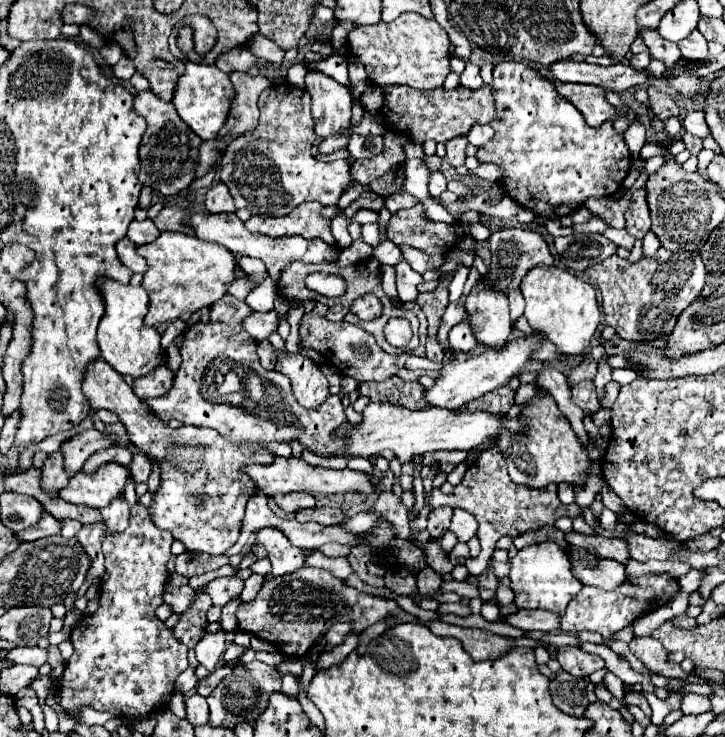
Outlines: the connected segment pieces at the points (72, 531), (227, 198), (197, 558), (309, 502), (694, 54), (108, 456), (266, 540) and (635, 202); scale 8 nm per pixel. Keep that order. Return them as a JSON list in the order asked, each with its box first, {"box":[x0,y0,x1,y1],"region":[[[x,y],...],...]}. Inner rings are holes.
[{"box":[60,519,82,539],"region":[[[64,519],[64,521],[60,521],[60,535],[62,535],[64,539],[72,539],[80,529],[82,529],[82,523],[78,523],[78,521],[74,521],[74,519]]]},{"box":[204,183,234,213],"region":[[[216,183],[208,189],[204,205],[208,213],[232,213],[234,211],[234,199],[230,195],[230,189],[224,183]]]},{"box":[176,551,228,579],"region":[[[192,551],[192,553],[182,553],[176,557],[176,573],[188,579],[194,575],[202,575],[206,571],[216,571],[222,565],[228,565],[226,555],[214,557],[214,555],[198,555],[196,551]]]},{"box":[274,493,316,513],"region":[[[288,493],[284,497],[276,495],[274,497],[276,505],[282,507],[286,513],[296,513],[296,511],[302,511],[302,509],[312,509],[316,507],[316,499],[312,495],[304,495],[304,493]]]},{"box":[678,29,708,61],"region":[[[694,29],[686,39],[682,39],[678,43],[678,47],[680,47],[684,59],[694,59],[694,61],[708,59],[708,41],[700,35],[698,29]]]},{"box":[82,445,132,473],"region":[[[112,445],[108,449],[102,449],[102,451],[96,451],[90,459],[86,459],[84,467],[82,467],[82,473],[96,473],[98,467],[102,463],[118,463],[118,465],[128,465],[132,459],[132,453],[126,449],[126,447],[120,447],[120,445]]]},{"box":[256,527,304,577],"region":[[[272,527],[260,529],[256,535],[256,543],[266,547],[274,577],[282,577],[286,573],[294,573],[304,567],[302,551],[298,547],[294,547],[282,531],[272,529]]]},{"box":[624,189,650,239],"region":[[[638,189],[630,197],[630,205],[624,213],[626,217],[626,231],[634,239],[644,239],[644,235],[650,231],[650,213],[646,207],[646,191]]]}]

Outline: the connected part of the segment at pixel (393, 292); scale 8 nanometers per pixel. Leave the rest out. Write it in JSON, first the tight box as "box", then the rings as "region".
{"box":[380,266,398,299],"region":[[[381,266],[380,269],[381,273],[381,285],[383,291],[386,293],[386,295],[391,298],[391,299],[398,299],[398,293],[397,293],[397,288],[395,284],[395,269],[394,266]]]}

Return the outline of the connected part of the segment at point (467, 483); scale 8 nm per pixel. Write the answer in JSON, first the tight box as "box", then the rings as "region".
{"box":[428,447,580,575],"region":[[[490,447],[482,453],[478,453],[474,463],[468,465],[462,483],[458,487],[454,487],[454,491],[450,495],[444,495],[440,489],[432,489],[428,509],[432,511],[438,505],[450,505],[454,509],[464,509],[464,511],[472,513],[478,521],[478,539],[482,545],[482,553],[476,559],[466,561],[466,569],[470,571],[470,575],[480,575],[488,567],[488,563],[492,559],[492,551],[500,537],[510,535],[512,539],[516,539],[518,535],[522,535],[526,531],[536,531],[540,527],[554,525],[554,521],[558,517],[576,519],[580,515],[580,507],[576,503],[574,505],[560,503],[558,487],[554,487],[554,485],[550,485],[546,489],[530,489],[530,487],[516,485],[506,471],[506,463],[504,463],[502,451],[498,447]]]}

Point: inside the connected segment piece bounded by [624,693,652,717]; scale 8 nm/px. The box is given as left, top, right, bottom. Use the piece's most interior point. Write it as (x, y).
(638, 699)

